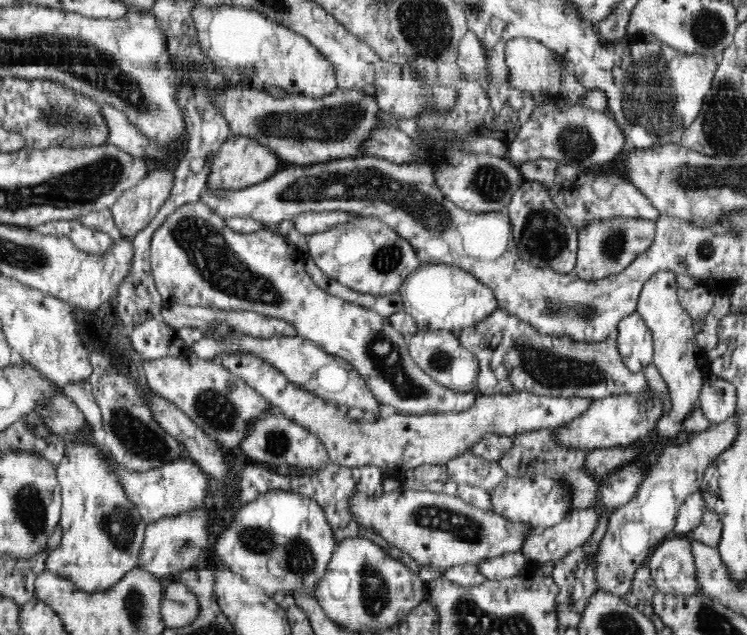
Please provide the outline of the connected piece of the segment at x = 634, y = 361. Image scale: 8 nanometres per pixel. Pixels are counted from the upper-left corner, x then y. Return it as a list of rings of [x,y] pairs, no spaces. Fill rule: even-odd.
[[[637,310],[619,320],[615,335],[619,355],[631,372],[640,373],[653,362],[653,336]]]

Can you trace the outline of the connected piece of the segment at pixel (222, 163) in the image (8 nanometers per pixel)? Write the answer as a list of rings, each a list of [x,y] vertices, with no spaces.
[[[230,137],[213,161],[207,180],[208,189],[212,193],[220,193],[238,192],[254,187],[277,172],[279,161],[276,153],[270,152],[270,148],[258,144],[258,141],[250,140],[248,137]]]

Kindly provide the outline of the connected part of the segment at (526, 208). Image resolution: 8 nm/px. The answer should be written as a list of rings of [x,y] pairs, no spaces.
[[[529,180],[525,181],[505,210],[512,221],[514,245],[520,258],[535,268],[552,268],[561,274],[575,273],[578,234],[573,230],[569,220],[552,203],[546,188],[542,188],[540,184],[530,183]]]

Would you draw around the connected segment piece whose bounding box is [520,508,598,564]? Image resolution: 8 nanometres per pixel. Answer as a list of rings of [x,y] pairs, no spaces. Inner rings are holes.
[[[594,509],[571,510],[556,526],[541,529],[524,540],[520,552],[535,564],[562,560],[576,546],[590,540],[598,528],[598,514]]]

